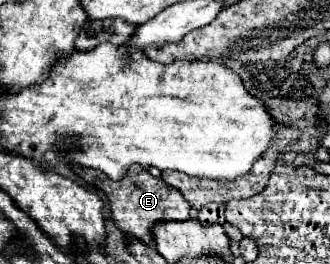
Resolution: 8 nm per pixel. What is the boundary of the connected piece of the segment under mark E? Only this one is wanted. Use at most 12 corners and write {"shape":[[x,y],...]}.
{"shape":[[140,166],[120,182],[82,178],[108,196],[126,236],[154,242],[158,222],[190,218],[180,190]]}

